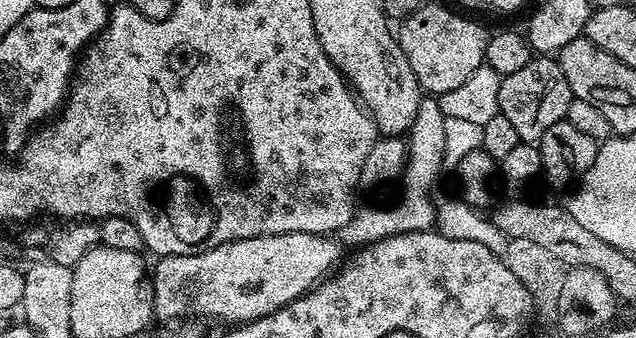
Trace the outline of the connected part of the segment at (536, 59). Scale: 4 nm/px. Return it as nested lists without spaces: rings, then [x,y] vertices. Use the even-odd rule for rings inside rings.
[[[535,55],[525,67],[513,71],[513,75],[502,78],[499,100],[499,113],[509,119],[510,125],[517,130],[520,142],[537,143],[553,123],[564,120],[572,101],[569,79],[561,71],[558,60],[551,55]]]

